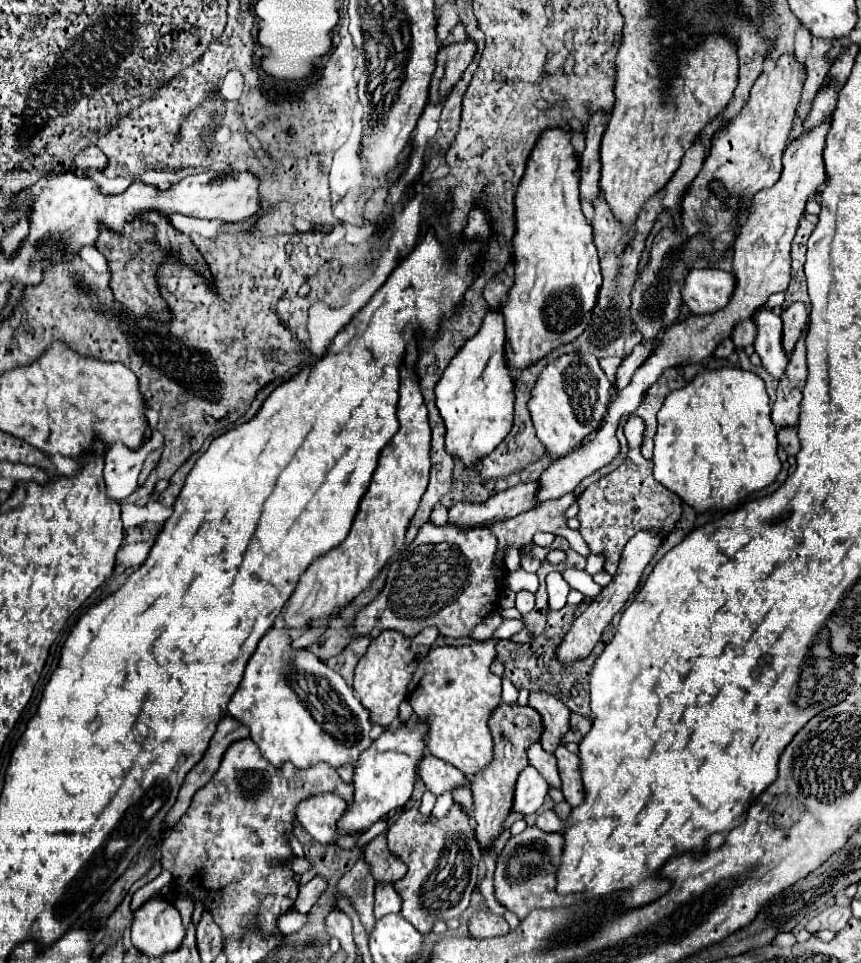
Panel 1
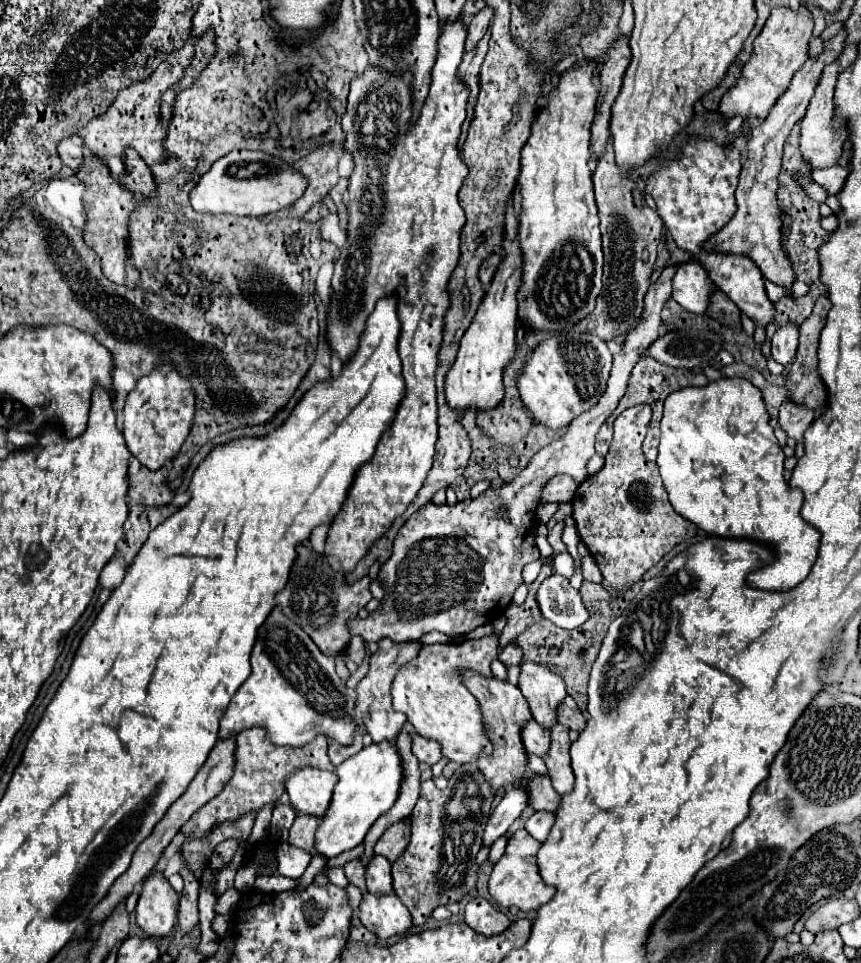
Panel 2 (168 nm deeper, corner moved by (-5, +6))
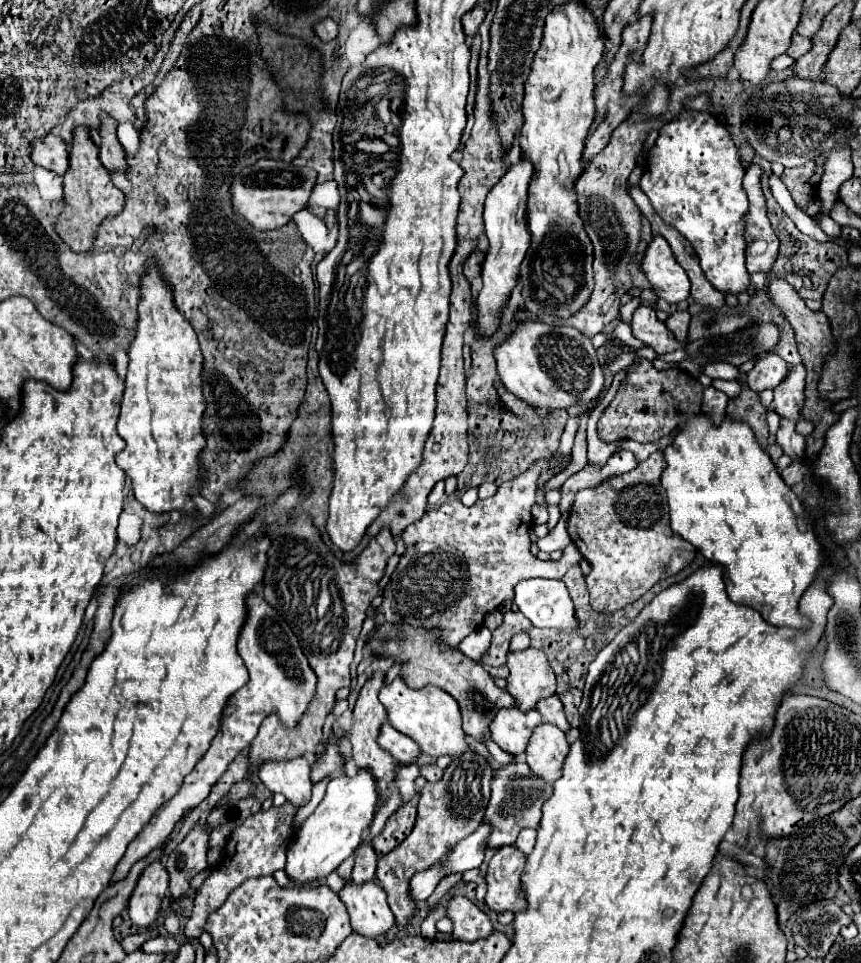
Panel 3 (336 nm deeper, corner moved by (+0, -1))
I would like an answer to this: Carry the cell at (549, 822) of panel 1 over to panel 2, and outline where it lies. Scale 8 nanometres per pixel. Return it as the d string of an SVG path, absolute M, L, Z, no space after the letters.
M533 812L533 816L525 822L525 830L535 838L535 840L545 840L551 826L555 822L555 814L553 812Z

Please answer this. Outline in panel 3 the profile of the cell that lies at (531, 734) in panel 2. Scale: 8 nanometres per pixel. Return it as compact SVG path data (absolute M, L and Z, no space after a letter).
M518 707L498 711L490 727L492 741L512 755L522 755L532 737L532 729L540 723L542 715L538 711L530 711L528 715L524 715Z

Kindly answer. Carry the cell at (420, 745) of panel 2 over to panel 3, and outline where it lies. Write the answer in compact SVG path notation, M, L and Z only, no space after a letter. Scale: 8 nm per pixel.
M384 723L382 725L382 731L380 731L380 737L378 737L378 743L382 749L386 749L396 761L400 763L418 763L418 757L420 757L420 745L414 741L414 739L408 739L408 735L396 731L390 723Z

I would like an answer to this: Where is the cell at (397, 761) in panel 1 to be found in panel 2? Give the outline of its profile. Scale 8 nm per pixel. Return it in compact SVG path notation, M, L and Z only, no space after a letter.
M387 740L365 746L359 754L339 764L335 768L335 774L339 780L333 790L333 800L329 802L329 810L325 812L325 816L321 816L313 846L313 850L327 860L339 856L345 850L353 850L365 840L365 832L369 832L373 822L395 804L403 780L397 746Z

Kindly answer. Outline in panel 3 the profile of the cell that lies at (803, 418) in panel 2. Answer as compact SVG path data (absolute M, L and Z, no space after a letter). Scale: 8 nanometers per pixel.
M796 365L788 377L774 389L774 401L772 409L782 417L790 421L800 421L802 417L802 407L804 407L804 379L806 379L806 369L802 365Z

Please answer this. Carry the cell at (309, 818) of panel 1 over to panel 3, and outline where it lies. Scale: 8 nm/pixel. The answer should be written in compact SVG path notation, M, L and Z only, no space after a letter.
M294 759L284 763L264 763L260 767L258 779L272 791L280 793L294 807L304 807L312 795L312 779L310 779L310 761Z

